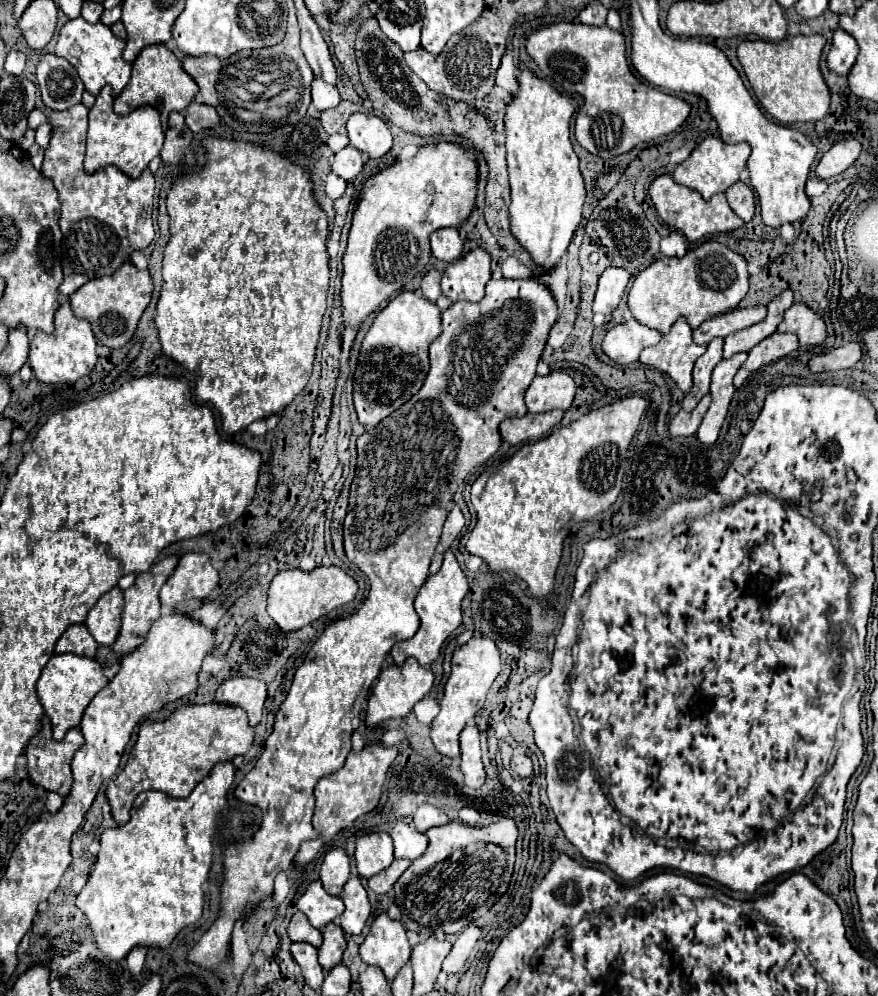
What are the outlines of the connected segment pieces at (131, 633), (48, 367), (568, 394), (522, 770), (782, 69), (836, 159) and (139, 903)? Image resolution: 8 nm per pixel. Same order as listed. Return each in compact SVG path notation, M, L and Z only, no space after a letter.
M168 556L152 566L152 570L146 574L150 578L144 578L144 574L136 574L134 584L124 592L124 610L122 610L122 626L116 642L112 644L112 650L116 656L126 656L132 650L136 650L144 640L154 624L154 620L160 616L160 600L158 600L158 588L164 584L164 580L172 574L172 568L176 568L178 556Z
M62 304L54 316L56 332L54 334L44 334L36 332L36 336L30 342L30 354L28 354L28 364L32 366L34 376L44 382L44 384L66 384L66 382L76 382L82 376L90 374L96 366L98 354L96 354L96 338L90 330L88 322L82 322L72 314L70 304Z
M550 372L548 376L536 376L532 380L532 384L528 386L526 390L526 408L530 414L536 414L536 412L550 412L550 410L568 410L572 400L574 400L574 394L576 394L576 384L574 380L566 374L566 372Z
M516 754L511 759L511 769L520 777L532 776L532 762L526 754Z
M822 34L810 36L786 36L780 42L768 40L744 40L738 46L738 60L744 68L748 82L766 112L782 122L808 122L820 120L830 110L830 90L820 74L820 54L826 38Z
M848 138L848 140L840 140L836 142L818 162L816 166L816 176L826 180L826 178L832 178L832 176L838 176L842 174L848 166L854 164L854 160L858 158L860 154L860 142L854 140L854 138Z
M232 762L216 764L214 772L202 780L188 798L176 800L164 792L140 792L134 800L130 820L124 826L108 828L100 838L100 854L88 876L86 886L76 896L76 906L86 914L90 928L94 932L98 948L112 960L122 960L134 946L160 946L166 948L174 936L194 924L202 916L204 892L202 884L208 880L208 870L212 862L212 840L216 826L224 820L230 822L232 814L228 812L228 790L234 782Z

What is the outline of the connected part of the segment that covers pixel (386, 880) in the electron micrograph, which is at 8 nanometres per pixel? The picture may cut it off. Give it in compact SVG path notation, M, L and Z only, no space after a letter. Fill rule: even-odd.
M394 860L386 870L378 872L376 876L372 876L372 878L368 880L370 890L374 890L376 894L386 894L386 892L390 892L392 886L396 884L398 876L400 876L410 864L412 864L410 860Z

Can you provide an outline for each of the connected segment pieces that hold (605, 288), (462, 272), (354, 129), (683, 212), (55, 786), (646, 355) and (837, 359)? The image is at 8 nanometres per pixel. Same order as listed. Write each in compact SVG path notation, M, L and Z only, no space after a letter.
M606 268L598 280L598 290L594 296L594 314L610 314L616 310L624 288L630 280L630 272L624 268Z
M476 248L452 262L442 276L442 294L452 302L480 302L486 282L490 280L490 254Z
M352 114L346 122L346 130L350 144L368 158L382 158L392 148L390 128L378 116Z
M662 174L662 176L654 178L650 188L648 188L648 198L654 204L662 222L666 226L682 232L690 242L696 242L696 240L700 240L702 236L708 236L708 234L730 232L730 230L738 230L738 228L744 226L744 222L728 208L724 194L716 194L710 200L704 200L698 192L676 184L672 174Z
M44 718L42 720L42 728L36 736L30 738L28 746L26 746L26 768L28 768L28 778L32 784L36 786L42 786L44 790L48 792L56 792L60 796L66 796L70 792L70 786L72 786L72 772L70 772L70 762L74 758L74 752L84 744L84 738L82 738L82 732L80 728L72 728L68 730L68 734L64 736L62 742L56 742L50 734L50 720Z
M678 318L670 332L662 336L656 346L644 348L640 364L666 372L682 392L692 390L692 368L698 356L706 352L706 346L698 346L692 340L692 328L684 318Z
M850 342L850 344L842 344L840 348L834 348L828 354L818 354L812 356L808 362L808 368L812 372L824 372L824 370L844 370L844 368L852 368L858 360L860 360L862 352L860 352L860 344Z

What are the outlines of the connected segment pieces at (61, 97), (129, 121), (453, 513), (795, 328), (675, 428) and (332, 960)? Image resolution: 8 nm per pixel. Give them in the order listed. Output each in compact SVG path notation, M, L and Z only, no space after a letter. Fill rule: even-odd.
M44 54L36 68L36 78L38 92L46 108L68 110L74 104L80 104L84 84L78 72L64 58Z
M108 86L96 96L94 106L88 114L88 138L86 138L86 158L84 170L96 172L106 166L116 166L130 178L138 178L152 158L160 154L164 142L164 130L160 124L160 114L152 106L140 106L126 116L118 116L112 110L112 92Z
M454 506L454 508L450 510L450 514L448 514L446 522L444 522L444 530L442 530L440 542L438 542L436 552L434 552L434 556L432 556L430 574L436 574L436 572L438 572L438 568L440 568L440 564L442 564L442 556L444 556L444 552L450 548L450 544L454 542L454 538L460 534L462 526L464 526L464 516L462 516L460 508L458 508L458 506Z
M792 304L778 324L778 332L796 334L800 346L820 346L826 340L824 320L806 304Z
M706 394L692 412L680 410L680 412L672 418L672 422L670 422L670 426L668 426L668 432L670 432L672 436L692 436L692 434L696 434L696 428L700 426L700 420L704 418L704 412L708 410L708 404L710 404L710 396Z
M336 922L326 924L322 930L322 936L324 936L324 942L318 948L318 962L324 970L330 970L342 960L342 954L346 950L346 938L342 928Z

